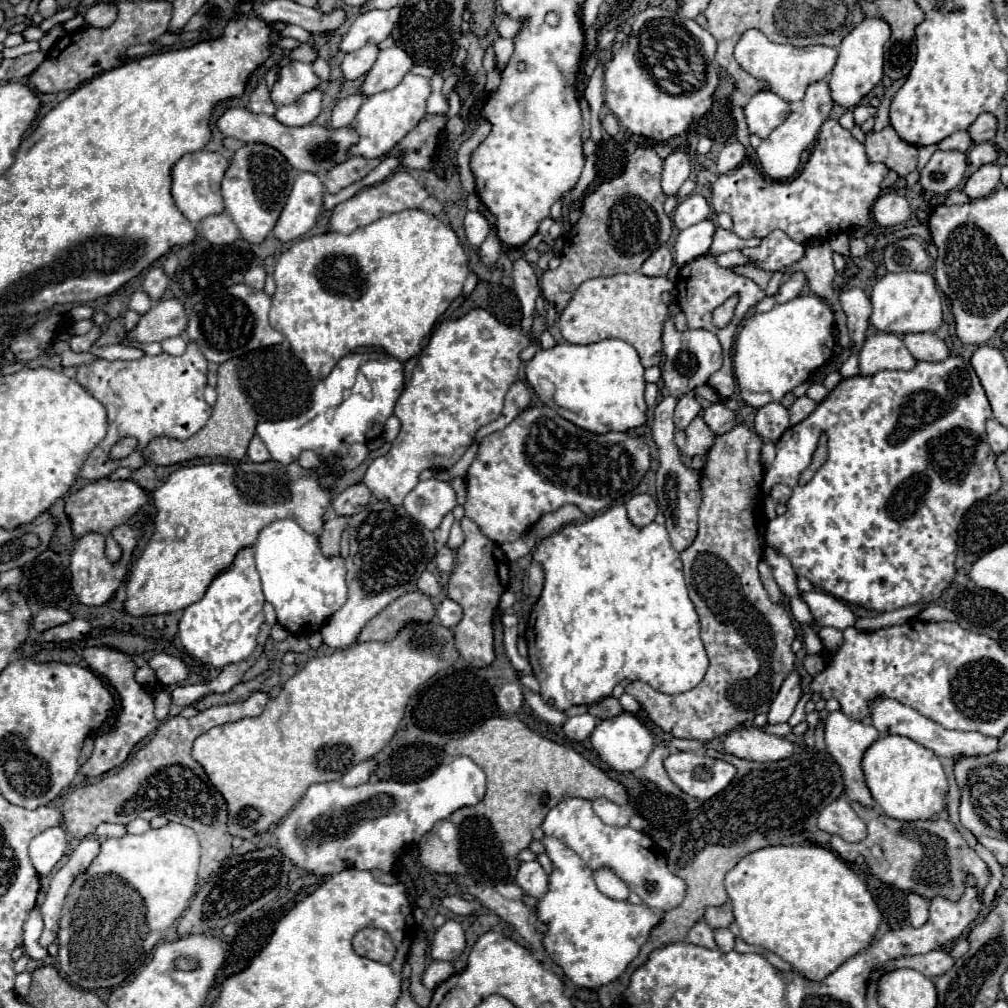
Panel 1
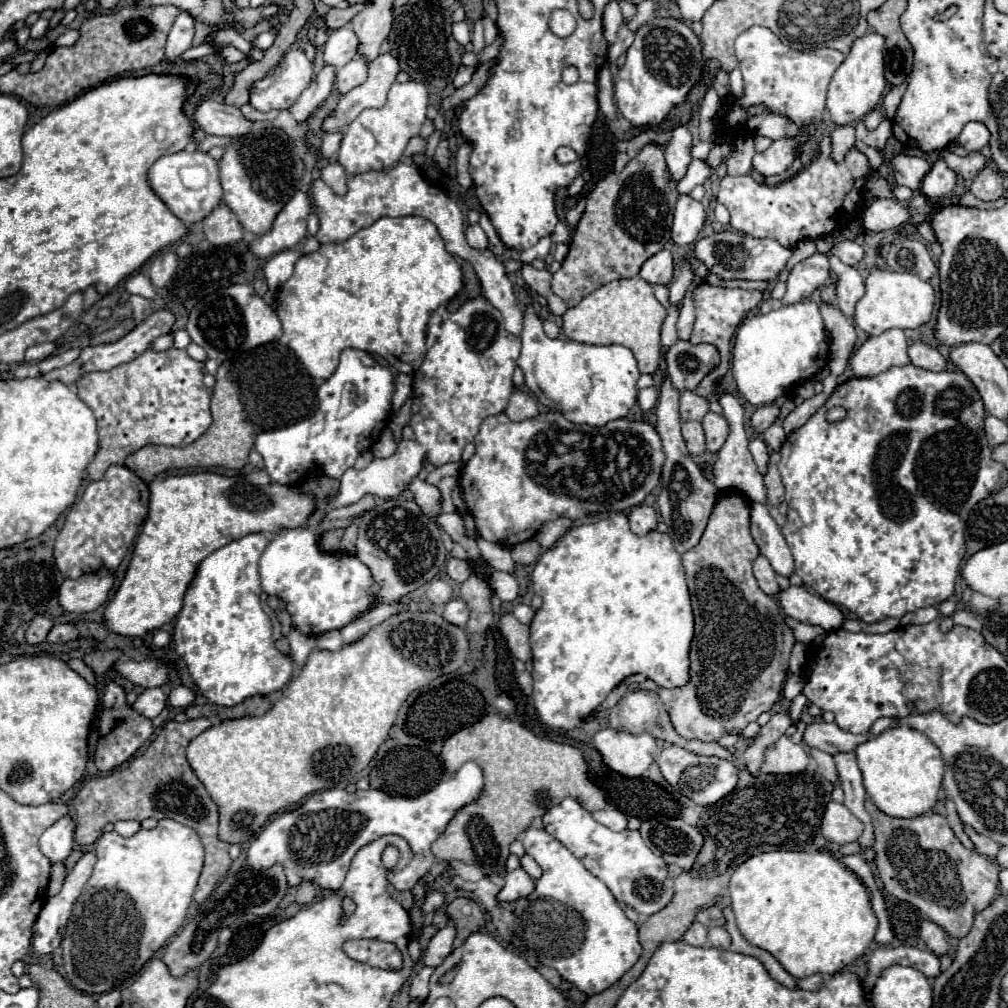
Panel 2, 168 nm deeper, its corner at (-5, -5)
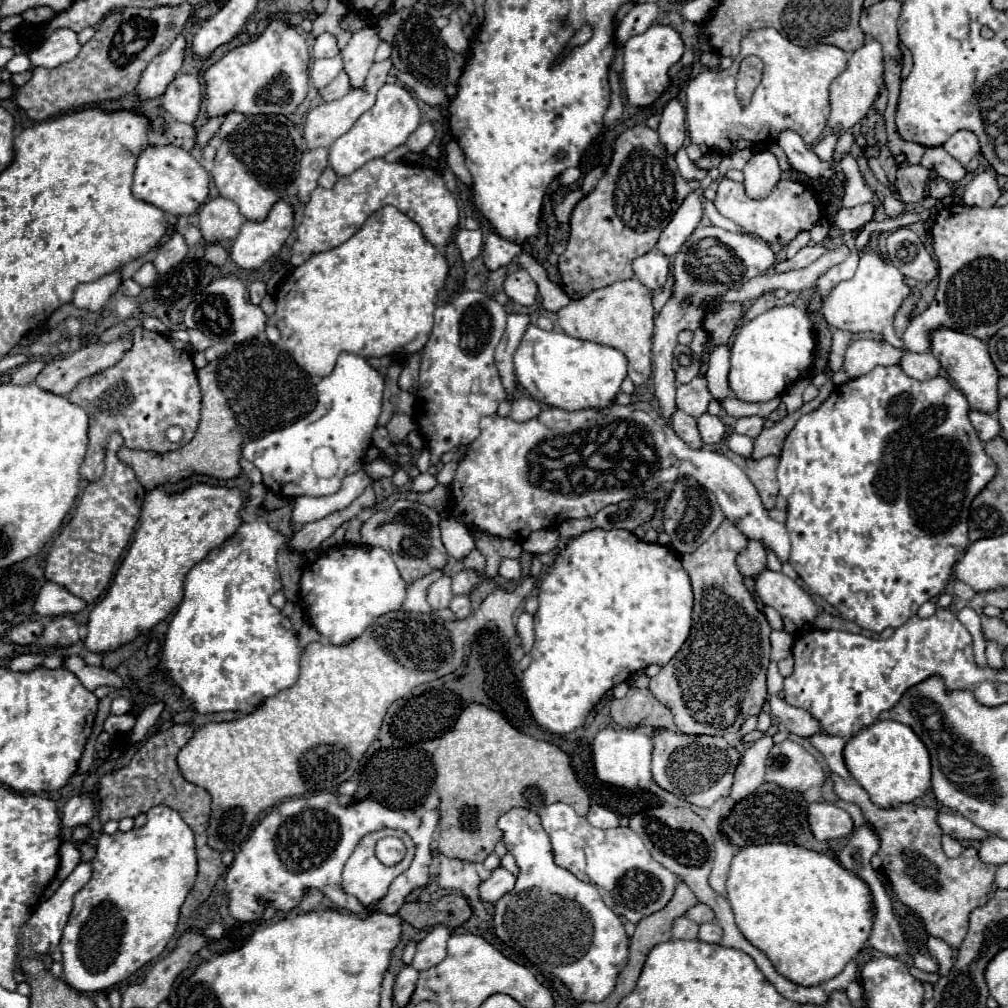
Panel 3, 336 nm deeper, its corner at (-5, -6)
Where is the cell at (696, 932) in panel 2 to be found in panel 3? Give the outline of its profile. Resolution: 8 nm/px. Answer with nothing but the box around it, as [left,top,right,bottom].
[672,917,698,939]

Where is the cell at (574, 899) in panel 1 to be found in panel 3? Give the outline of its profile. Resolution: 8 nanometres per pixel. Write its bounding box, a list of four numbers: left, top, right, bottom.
[494,807,628,1003]

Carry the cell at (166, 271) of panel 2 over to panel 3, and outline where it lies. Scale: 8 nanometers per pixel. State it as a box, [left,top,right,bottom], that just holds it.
[154,233,188,273]

